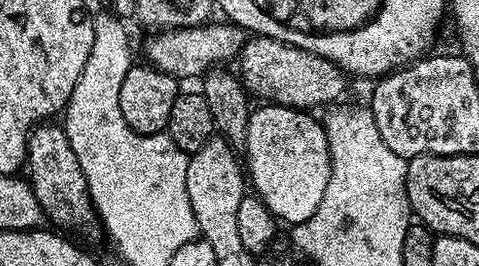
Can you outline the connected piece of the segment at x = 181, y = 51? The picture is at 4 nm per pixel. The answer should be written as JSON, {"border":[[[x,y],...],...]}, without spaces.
{"border":[[[231,23],[212,24],[196,25],[192,29],[166,29],[153,32],[149,36],[152,38],[144,45],[144,53],[148,56],[145,57],[147,64],[177,79],[183,79],[183,77],[200,79],[208,70],[216,66],[230,63],[228,61],[235,62],[246,40],[245,30]]]}

